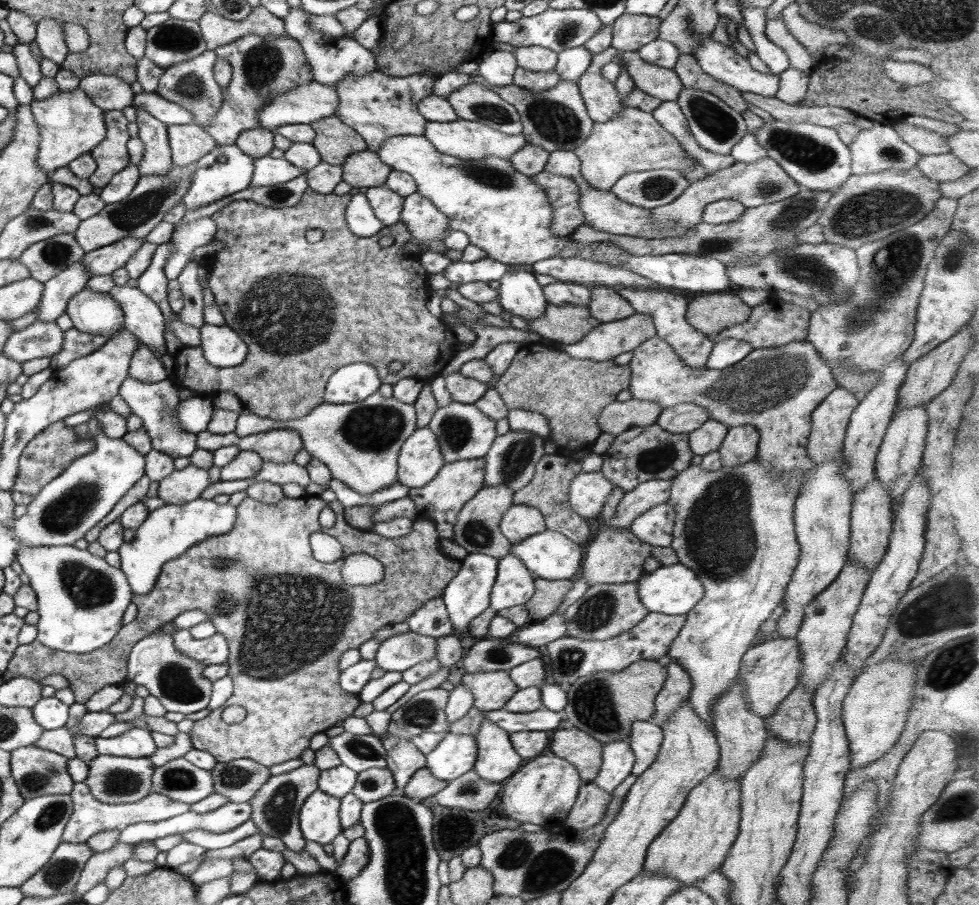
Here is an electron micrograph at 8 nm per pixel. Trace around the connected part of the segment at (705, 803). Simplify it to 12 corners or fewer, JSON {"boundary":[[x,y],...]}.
{"boundary":[[714,770],[647,848],[643,870],[684,887],[739,833],[741,778]]}

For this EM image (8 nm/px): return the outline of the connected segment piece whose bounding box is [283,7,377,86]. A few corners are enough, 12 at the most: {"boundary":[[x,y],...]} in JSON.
{"boundary":[[301,8],[283,23],[312,67],[313,80],[333,86],[351,72],[377,70],[356,39],[313,29]]}

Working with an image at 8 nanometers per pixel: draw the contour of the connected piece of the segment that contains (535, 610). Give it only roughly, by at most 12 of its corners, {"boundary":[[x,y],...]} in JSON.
{"boundary":[[535,577],[523,605],[533,622],[548,618],[575,582]]}

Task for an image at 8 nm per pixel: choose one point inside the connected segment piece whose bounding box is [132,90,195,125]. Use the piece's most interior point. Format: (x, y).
(169, 113)

